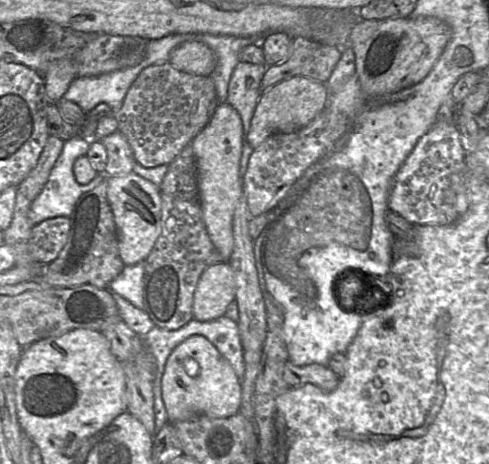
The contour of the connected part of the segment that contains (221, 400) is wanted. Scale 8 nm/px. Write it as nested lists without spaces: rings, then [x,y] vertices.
[[[202,335],[187,338],[172,351],[162,375],[161,391],[168,422],[185,421],[199,415],[227,418],[241,409],[242,380],[226,358]]]

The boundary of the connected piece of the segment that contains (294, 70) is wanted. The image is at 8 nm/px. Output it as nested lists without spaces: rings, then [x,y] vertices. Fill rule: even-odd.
[[[292,37],[291,55],[282,63],[268,66],[261,81],[261,90],[296,76],[326,83],[342,55],[342,48],[315,42],[303,37]]]

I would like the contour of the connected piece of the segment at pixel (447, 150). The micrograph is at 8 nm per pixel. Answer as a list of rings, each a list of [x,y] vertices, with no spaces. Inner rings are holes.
[[[436,123],[417,142],[396,173],[388,207],[412,225],[443,226],[455,223],[468,209],[465,182],[465,151],[456,125]]]

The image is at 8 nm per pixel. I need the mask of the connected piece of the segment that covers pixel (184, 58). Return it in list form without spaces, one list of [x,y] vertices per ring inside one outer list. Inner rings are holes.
[[[186,41],[171,51],[169,63],[179,71],[210,76],[216,66],[216,57],[203,42]]]

